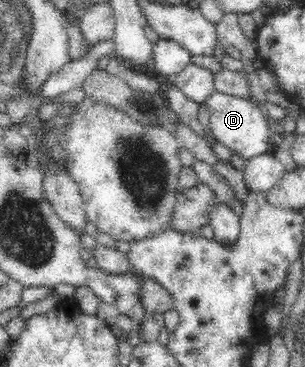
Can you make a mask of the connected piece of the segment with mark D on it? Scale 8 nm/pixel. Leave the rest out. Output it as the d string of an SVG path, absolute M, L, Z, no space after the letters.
M214 91L205 101L210 111L208 133L217 142L229 147L233 155L243 157L246 162L254 157L270 153L275 137L267 124L257 102L241 96Z

